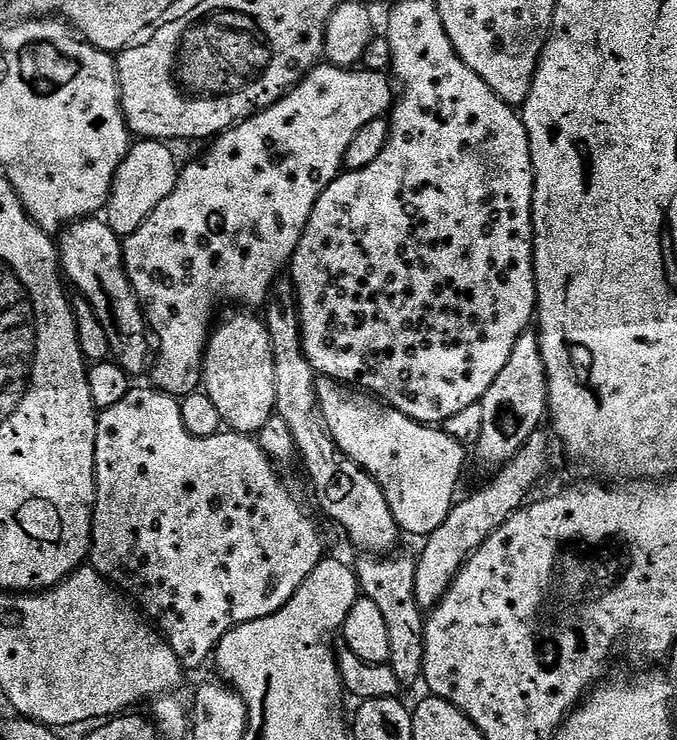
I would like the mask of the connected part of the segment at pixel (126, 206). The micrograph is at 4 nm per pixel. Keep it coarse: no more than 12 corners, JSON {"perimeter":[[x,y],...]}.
{"perimeter":[[137,139],[112,179],[106,223],[126,238],[172,193],[176,156]]}

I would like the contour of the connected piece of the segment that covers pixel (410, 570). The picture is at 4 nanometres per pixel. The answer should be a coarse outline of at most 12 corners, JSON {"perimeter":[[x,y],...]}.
{"perimeter":[[364,554],[363,599],[390,638],[389,666],[408,686],[424,675],[425,613],[416,556]]}

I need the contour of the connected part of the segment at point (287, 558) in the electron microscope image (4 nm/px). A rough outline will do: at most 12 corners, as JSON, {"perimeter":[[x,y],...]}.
{"perimeter":[[129,387],[90,564],[185,669],[325,559],[251,435]]}

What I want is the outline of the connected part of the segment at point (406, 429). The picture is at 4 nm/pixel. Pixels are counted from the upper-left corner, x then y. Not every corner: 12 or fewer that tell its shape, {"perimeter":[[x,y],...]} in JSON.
{"perimeter":[[317,379],[332,441],[378,482],[401,533],[457,499],[464,448],[439,427]]}

